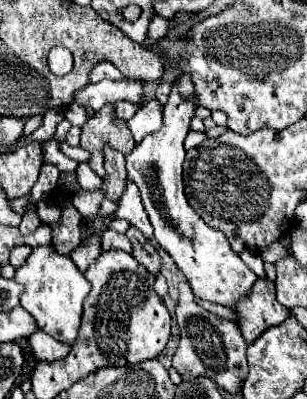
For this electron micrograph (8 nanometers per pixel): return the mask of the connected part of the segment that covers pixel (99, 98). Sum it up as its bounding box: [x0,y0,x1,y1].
[76,79,146,111]

